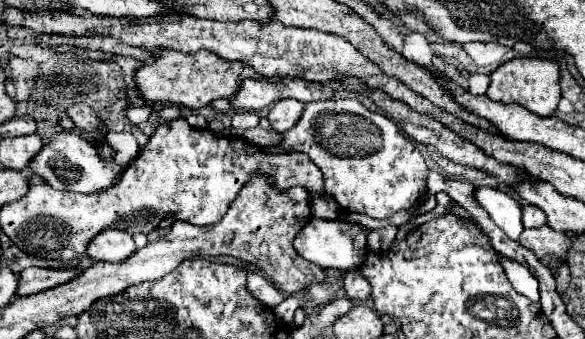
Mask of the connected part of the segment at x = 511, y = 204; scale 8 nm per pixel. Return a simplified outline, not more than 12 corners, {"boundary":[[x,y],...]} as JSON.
{"boundary":[[478,185],[478,207],[514,241],[522,207],[508,193]]}

